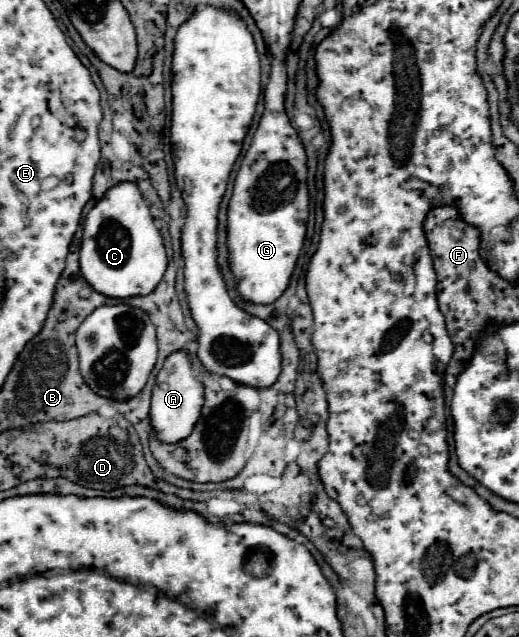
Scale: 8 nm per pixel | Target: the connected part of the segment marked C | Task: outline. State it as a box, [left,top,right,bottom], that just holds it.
[81,182,167,298]

